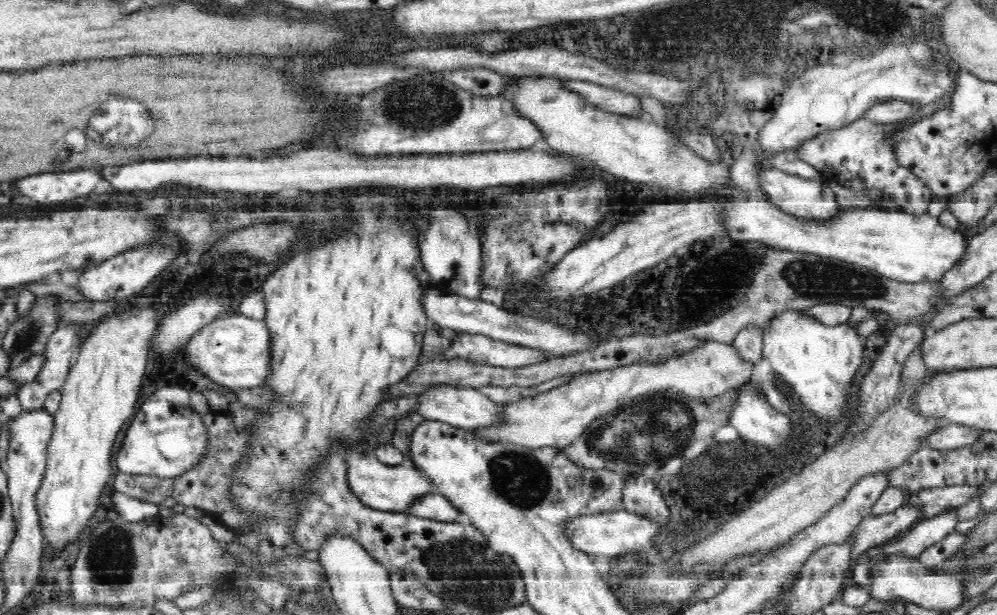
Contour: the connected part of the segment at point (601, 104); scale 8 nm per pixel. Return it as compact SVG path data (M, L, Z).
M563 79L563 86L570 92L575 92L602 112L606 110L612 114L638 114L643 112L640 99L601 84L594 84L585 80Z

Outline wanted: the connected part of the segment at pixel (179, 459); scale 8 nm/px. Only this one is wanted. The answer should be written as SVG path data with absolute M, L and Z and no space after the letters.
M164 385L144 398L136 418L116 456L118 472L130 475L150 474L152 477L174 479L192 470L205 456L208 433L202 417L190 405L190 395L184 387Z

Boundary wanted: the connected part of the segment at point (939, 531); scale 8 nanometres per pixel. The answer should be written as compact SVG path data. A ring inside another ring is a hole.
M956 509L939 513L936 517L924 519L909 530L900 540L887 542L881 546L881 556L909 556L917 558L930 546L938 544L950 535L959 524Z

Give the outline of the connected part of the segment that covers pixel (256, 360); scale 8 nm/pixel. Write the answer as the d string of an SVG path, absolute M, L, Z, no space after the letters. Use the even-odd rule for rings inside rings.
M238 312L220 317L201 328L185 346L185 359L200 374L224 388L254 388L265 384L269 376L270 342L264 320L248 318Z

